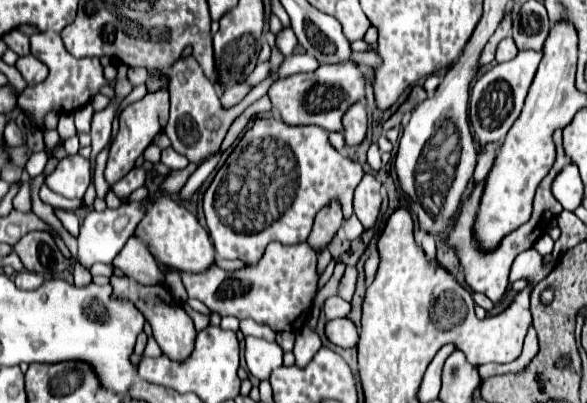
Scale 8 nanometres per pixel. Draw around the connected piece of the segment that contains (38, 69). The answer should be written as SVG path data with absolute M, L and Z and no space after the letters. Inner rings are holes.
M24 55L16 61L16 69L22 73L26 85L38 85L46 79L48 69L44 67L42 61L38 61L34 55Z

